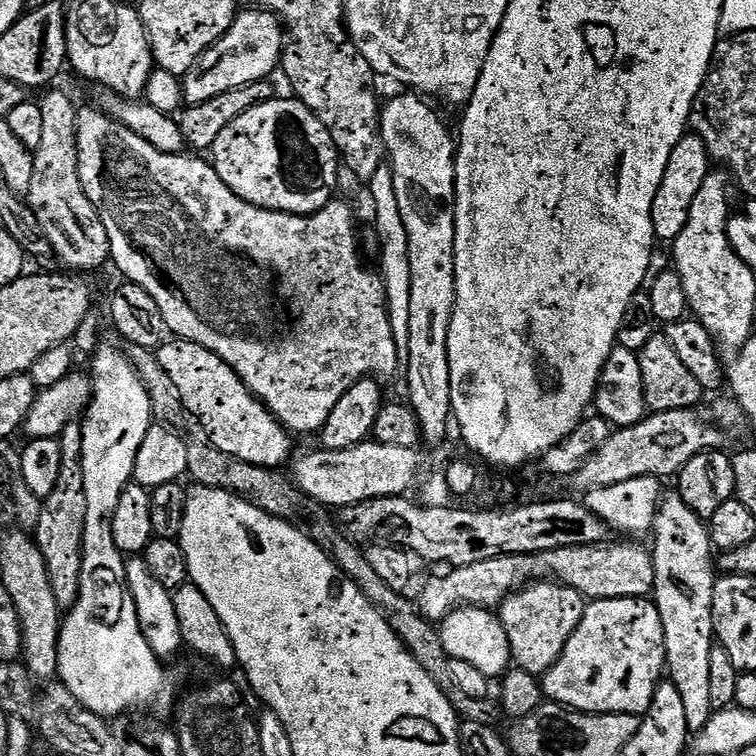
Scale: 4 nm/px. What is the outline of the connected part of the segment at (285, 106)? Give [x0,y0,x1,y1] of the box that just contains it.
[210,98,342,216]

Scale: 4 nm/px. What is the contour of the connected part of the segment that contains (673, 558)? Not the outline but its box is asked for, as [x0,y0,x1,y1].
[650,494,717,734]

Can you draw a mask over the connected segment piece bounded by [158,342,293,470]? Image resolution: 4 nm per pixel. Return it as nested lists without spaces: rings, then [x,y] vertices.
[[[165,342],[158,349],[158,359],[162,370],[166,370],[166,374],[170,374],[170,378],[174,378],[174,386],[178,386],[178,394],[182,394],[182,402],[186,402],[186,406],[200,420],[200,424],[208,431],[208,439],[212,445],[218,450],[222,450],[226,454],[236,456],[239,460],[245,460],[251,464],[257,464],[263,468],[273,470],[279,469],[280,464],[284,464],[288,459],[291,461],[292,456],[292,440],[287,428],[269,412],[268,407],[251,392],[238,378],[235,370],[225,362],[218,354],[214,354],[210,350],[206,350],[197,344],[187,342]]]

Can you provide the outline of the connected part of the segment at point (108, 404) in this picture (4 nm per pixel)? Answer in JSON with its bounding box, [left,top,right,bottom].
[80,344,154,522]

